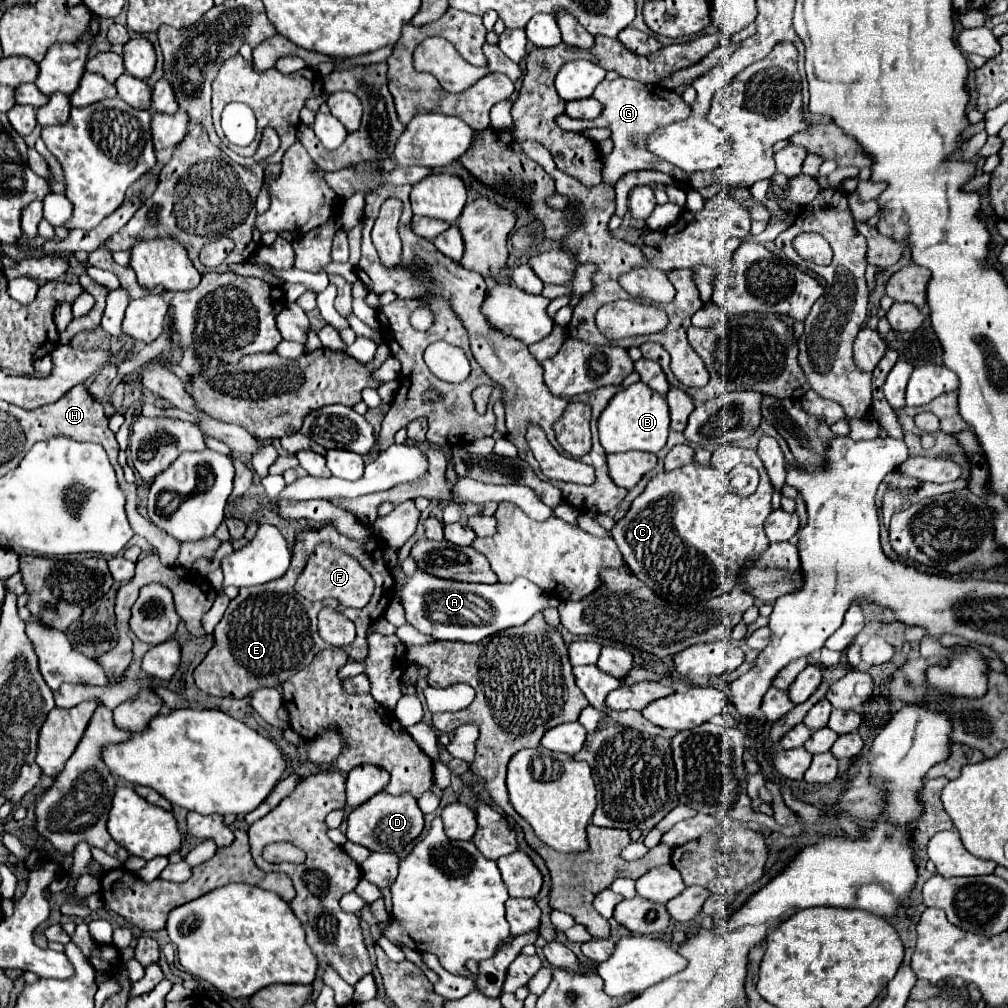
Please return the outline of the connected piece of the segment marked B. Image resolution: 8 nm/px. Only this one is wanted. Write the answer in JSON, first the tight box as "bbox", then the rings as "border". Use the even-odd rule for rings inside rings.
{"bbox":[598,382,670,452],"border":[[[636,382],[624,390],[620,390],[604,408],[604,412],[598,418],[598,434],[602,448],[612,452],[658,452],[664,448],[666,438],[670,432],[670,418],[668,418],[668,404],[666,398],[654,390],[650,390],[646,384]]]}

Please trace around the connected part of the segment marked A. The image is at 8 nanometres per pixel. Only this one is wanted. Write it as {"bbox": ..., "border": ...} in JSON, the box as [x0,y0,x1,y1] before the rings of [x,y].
{"bbox":[394,568,560,642],"border":[[[394,568],[394,578],[394,596],[404,606],[408,624],[436,640],[480,642],[494,632],[524,624],[544,608],[556,608],[560,604],[556,596],[546,594],[526,578],[516,578],[510,584],[474,584],[434,578],[434,574],[426,574],[418,568],[412,576],[404,574],[402,568]]]}

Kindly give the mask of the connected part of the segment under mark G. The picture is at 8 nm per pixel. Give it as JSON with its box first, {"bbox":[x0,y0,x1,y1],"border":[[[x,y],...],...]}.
{"bbox":[558,78,712,188],"border":[[[618,78],[614,82],[608,82],[608,80],[600,82],[596,92],[594,92],[594,98],[604,106],[604,110],[598,118],[594,118],[594,120],[570,120],[566,114],[562,114],[562,116],[558,116],[558,124],[562,126],[562,130],[576,130],[576,132],[582,132],[582,130],[588,130],[588,128],[594,128],[594,126],[612,130],[614,150],[604,160],[604,170],[602,170],[604,182],[614,186],[618,182],[618,178],[624,176],[630,170],[660,170],[664,174],[670,174],[674,180],[684,182],[690,188],[702,188],[702,186],[710,184],[710,180],[712,180],[710,174],[706,174],[706,172],[688,174],[680,168],[672,168],[670,162],[662,162],[658,156],[650,154],[644,146],[644,138],[652,130],[666,126],[674,120],[684,120],[684,118],[690,116],[690,108],[686,106],[686,102],[676,92],[670,92],[662,86],[642,84],[642,82],[630,80],[630,78]]]}

